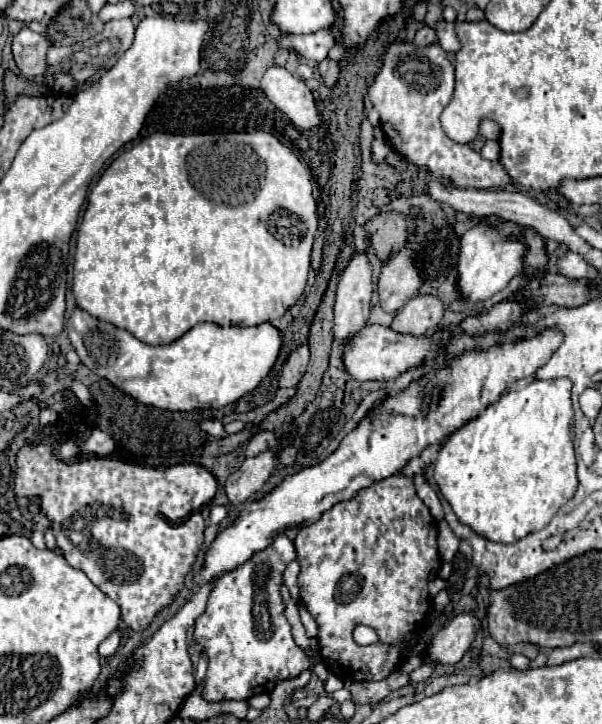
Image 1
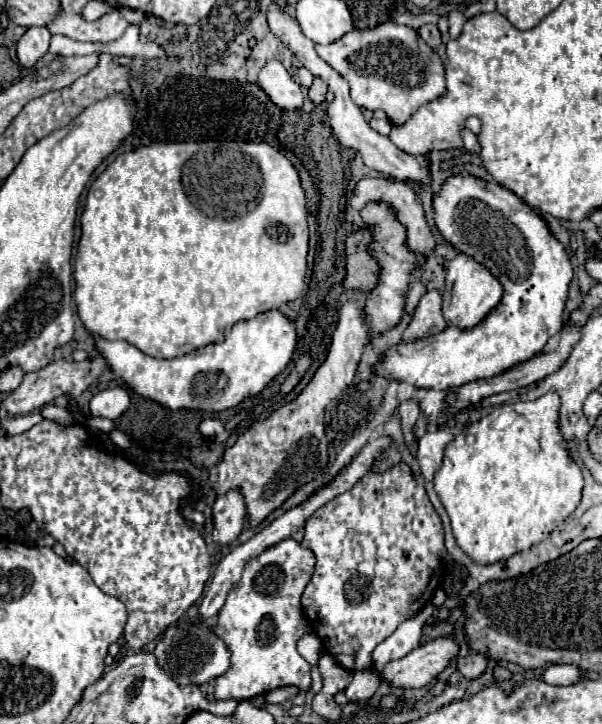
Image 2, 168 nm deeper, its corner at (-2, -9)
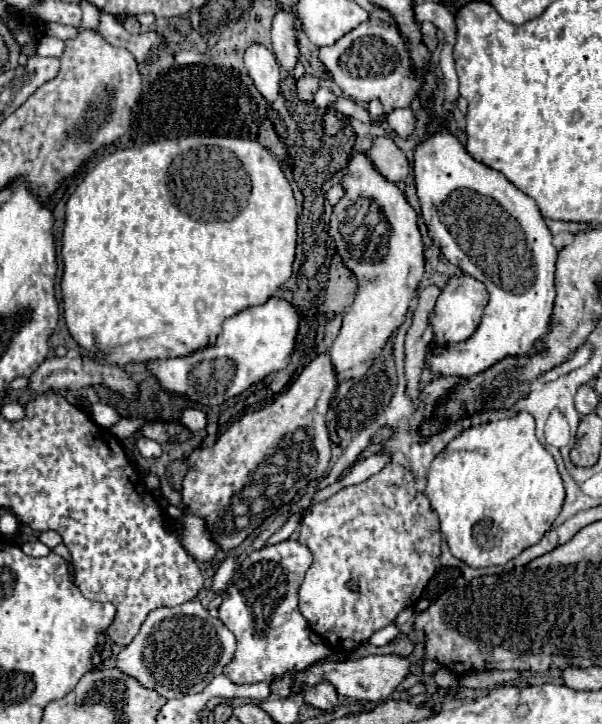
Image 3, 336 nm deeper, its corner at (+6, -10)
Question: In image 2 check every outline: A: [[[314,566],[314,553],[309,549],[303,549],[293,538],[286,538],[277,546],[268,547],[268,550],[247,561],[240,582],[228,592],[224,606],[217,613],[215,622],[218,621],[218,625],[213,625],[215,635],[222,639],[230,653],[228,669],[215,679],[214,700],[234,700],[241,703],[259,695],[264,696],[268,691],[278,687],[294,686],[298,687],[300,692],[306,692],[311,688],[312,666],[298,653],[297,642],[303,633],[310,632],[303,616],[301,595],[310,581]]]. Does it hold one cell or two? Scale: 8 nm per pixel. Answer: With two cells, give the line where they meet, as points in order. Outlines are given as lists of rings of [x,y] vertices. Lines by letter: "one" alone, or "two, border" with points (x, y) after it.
A: one

